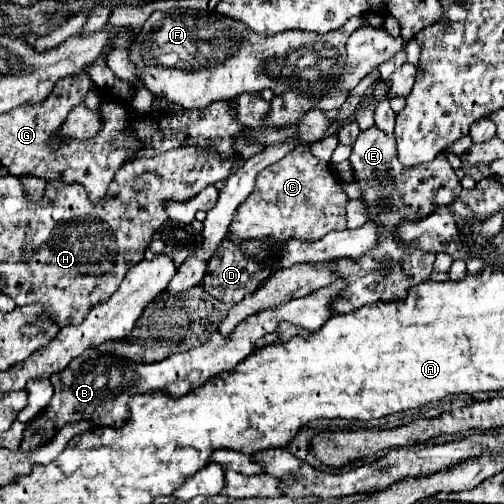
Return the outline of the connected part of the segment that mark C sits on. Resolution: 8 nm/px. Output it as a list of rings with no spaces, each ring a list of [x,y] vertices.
[[[300,144],[286,158],[258,174],[252,194],[238,206],[228,226],[228,238],[250,240],[274,236],[278,242],[288,238],[316,241],[331,231],[346,229],[348,200],[340,190],[340,182],[330,172],[330,164],[314,158],[308,144]]]

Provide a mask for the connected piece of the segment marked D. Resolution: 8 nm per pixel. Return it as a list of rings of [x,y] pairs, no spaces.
[[[224,240],[218,246],[218,250],[214,252],[214,258],[210,258],[208,262],[206,278],[202,280],[202,288],[216,300],[238,304],[246,294],[256,292],[262,286],[262,282],[266,282],[266,278],[270,276],[272,276],[270,270],[262,270],[262,266],[258,266],[258,262],[254,262],[252,256],[242,254],[238,246],[234,246],[230,240]]]

